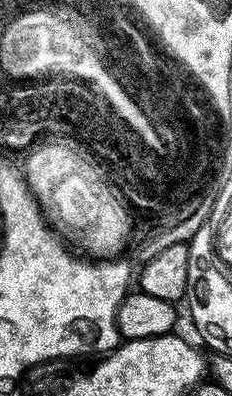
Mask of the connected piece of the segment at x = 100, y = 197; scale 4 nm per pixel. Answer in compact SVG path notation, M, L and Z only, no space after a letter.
M43 140L32 145L25 169L27 187L39 203L39 211L48 226L76 251L91 260L118 259L131 238L132 211L118 189L105 177L100 163L86 153L83 155L78 145L70 144L75 145L67 140Z

